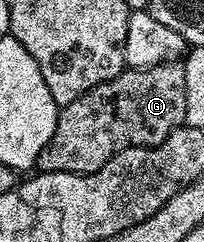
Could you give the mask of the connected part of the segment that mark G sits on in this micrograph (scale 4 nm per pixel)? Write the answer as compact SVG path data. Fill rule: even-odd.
M179 62L158 64L152 68L124 70L110 84L99 84L72 104L62 105L57 130L41 150L37 165L39 172L96 172L109 158L121 154L126 148L153 148L173 130L185 124L185 70Z

